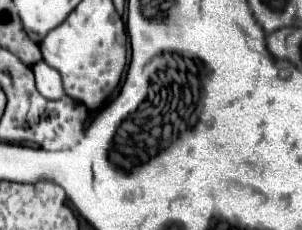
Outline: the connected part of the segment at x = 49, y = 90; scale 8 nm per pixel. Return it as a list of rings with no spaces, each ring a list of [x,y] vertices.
[[[40,61],[32,66],[35,75],[36,87],[45,98],[59,100],[65,96],[63,86],[61,86],[61,76],[55,68],[51,68],[44,61]]]

